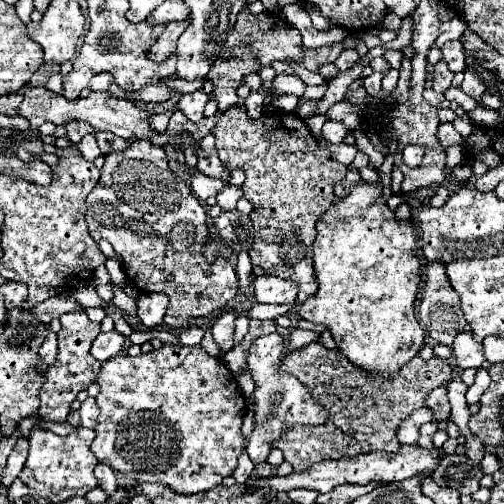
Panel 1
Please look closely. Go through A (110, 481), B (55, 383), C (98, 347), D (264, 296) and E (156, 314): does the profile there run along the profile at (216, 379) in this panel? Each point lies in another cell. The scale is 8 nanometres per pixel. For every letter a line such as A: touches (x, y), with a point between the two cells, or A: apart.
A: touches (110, 467)
B: touches (98, 371)
C: touches (111, 357)
D: apart
E: apart

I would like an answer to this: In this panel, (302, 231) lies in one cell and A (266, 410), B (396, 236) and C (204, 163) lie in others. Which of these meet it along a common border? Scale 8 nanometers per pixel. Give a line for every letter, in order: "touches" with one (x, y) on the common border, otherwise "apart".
A: apart
B: touches (312, 252)
C: touches (217, 153)

